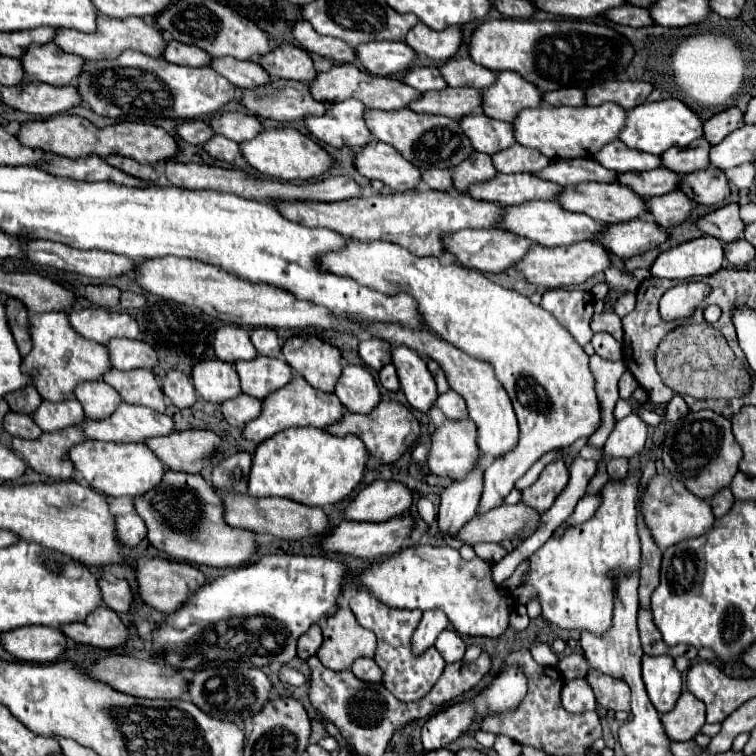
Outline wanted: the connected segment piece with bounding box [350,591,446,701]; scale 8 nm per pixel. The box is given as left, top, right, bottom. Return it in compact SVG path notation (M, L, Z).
M358 591L356 595L350 597L350 609L356 615L358 623L370 631L374 631L378 645L376 645L376 655L374 661L382 669L384 677L382 683L384 687L398 697L400 701L418 701L422 699L438 681L438 677L444 671L444 659L442 657L412 657L410 649L410 637L414 629L418 627L420 621L420 611L408 611L408 609L390 609L382 603L378 603L368 591Z

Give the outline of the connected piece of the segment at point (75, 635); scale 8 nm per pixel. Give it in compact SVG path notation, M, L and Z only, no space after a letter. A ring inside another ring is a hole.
M104 605L92 611L92 615L84 619L84 623L72 623L72 627L60 627L60 631L78 643L94 645L100 649L120 647L124 645L128 635L128 629L120 621L120 617Z

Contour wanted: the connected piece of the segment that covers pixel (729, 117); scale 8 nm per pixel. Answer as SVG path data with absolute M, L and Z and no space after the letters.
M730 107L714 117L710 117L708 121L704 121L704 137L708 139L710 145L720 143L728 133L732 133L734 129L742 127L744 119L742 119L742 111L736 107Z

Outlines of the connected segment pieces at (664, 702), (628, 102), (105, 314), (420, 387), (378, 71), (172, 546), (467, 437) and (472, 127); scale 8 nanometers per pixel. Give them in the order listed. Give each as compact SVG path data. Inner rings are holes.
M668 655L642 657L642 679L648 697L656 711L662 715L670 711L682 693L682 675L678 673L674 659Z
M604 81L584 91L586 105L602 105L606 101L616 103L624 109L632 109L646 101L652 93L652 85L646 81Z
M90 305L80 311L70 311L68 323L78 335L102 345L106 345L114 337L136 339L140 333L138 323L128 313L106 311L96 305Z
M394 345L392 365L396 367L400 387L408 403L418 411L428 411L438 399L438 391L434 377L426 369L426 361L416 351L410 351L404 345Z
M372 41L354 49L358 61L372 75L396 75L410 69L416 53L402 41Z
M166 469L160 485L152 491L134 499L136 513L144 519L148 527L148 541L170 555L176 561L186 561L190 565L210 565L210 567L240 567L250 561L256 553L254 533L244 529L234 529L224 523L224 507L214 487L210 487L202 475L176 473Z
M446 419L430 435L430 451L426 465L438 477L464 479L468 471L480 461L476 445L476 425L472 419Z
M484 113L466 115L458 123L460 123L460 129L472 141L472 147L476 151L480 151L480 153L492 155L494 151L506 149L506 147L510 147L510 145L516 143L510 123L490 119Z

